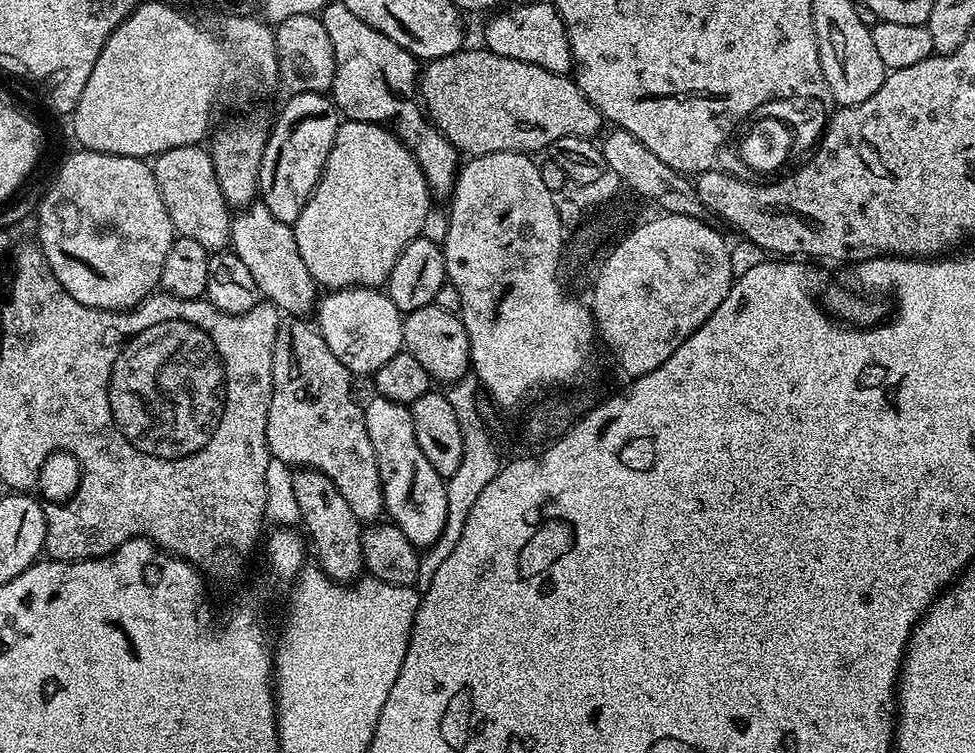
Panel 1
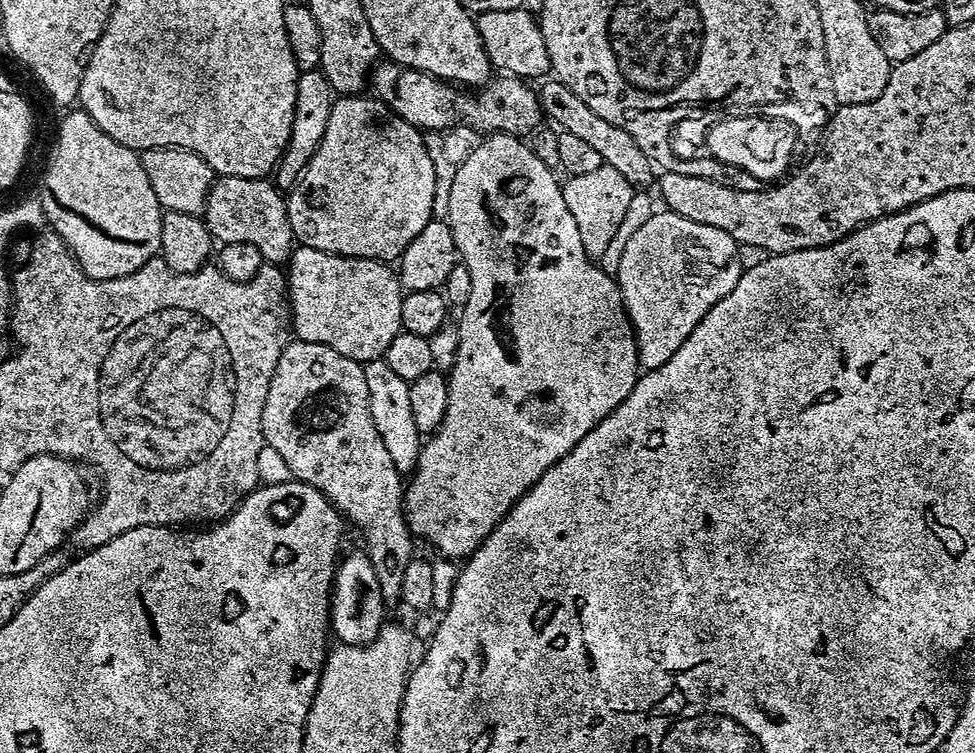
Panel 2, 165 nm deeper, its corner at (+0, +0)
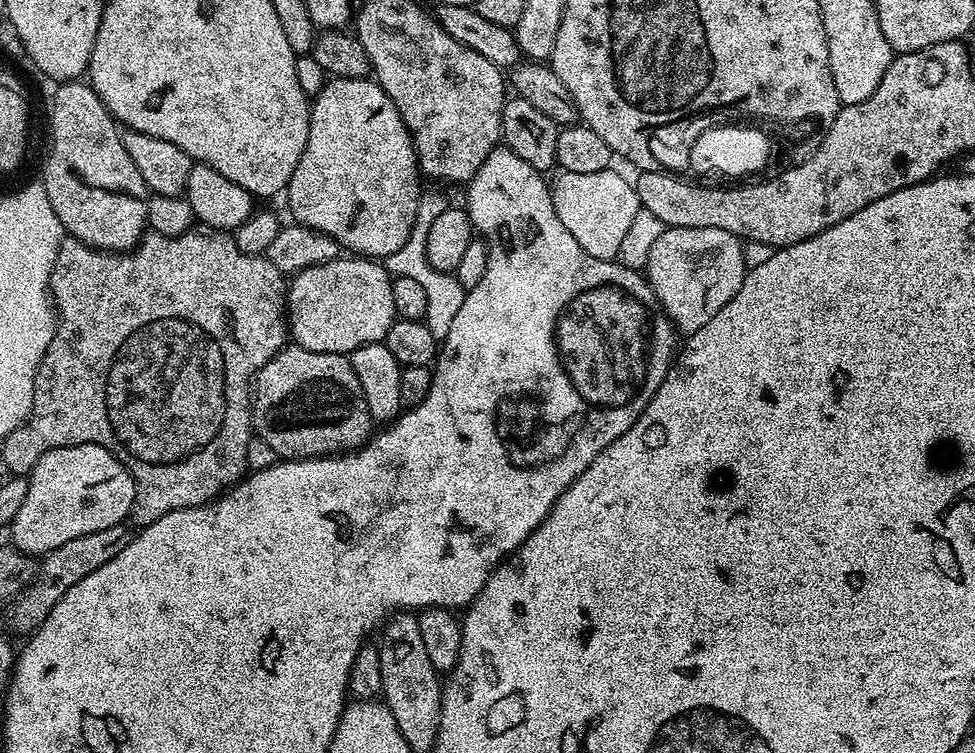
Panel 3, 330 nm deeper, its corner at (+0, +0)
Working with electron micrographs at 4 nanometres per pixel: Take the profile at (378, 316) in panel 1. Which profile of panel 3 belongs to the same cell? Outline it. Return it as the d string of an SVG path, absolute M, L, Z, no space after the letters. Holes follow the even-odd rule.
M339 256L328 263L320 263L295 273L286 292L286 312L291 339L299 347L314 350L316 353L340 355L349 355L358 346L381 343L397 317L392 281L379 261L357 256Z

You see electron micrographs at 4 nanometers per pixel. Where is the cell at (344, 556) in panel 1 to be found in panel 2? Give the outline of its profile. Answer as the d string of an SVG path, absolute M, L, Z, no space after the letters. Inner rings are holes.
M360 551L346 556L337 563L336 575L332 578L330 628L339 643L369 644L380 632L381 625L386 622L386 602L382 598L376 567L370 562L368 555Z

